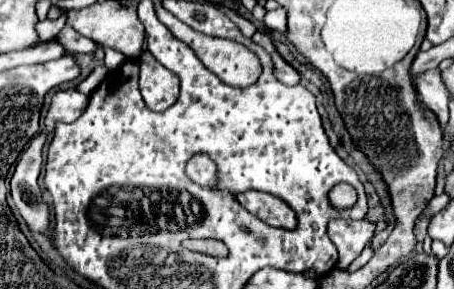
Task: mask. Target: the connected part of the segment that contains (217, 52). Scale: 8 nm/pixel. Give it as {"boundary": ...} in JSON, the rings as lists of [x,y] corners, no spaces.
{"boundary":[[[176,17],[168,19],[166,26],[177,40],[189,44],[189,46],[197,52],[199,60],[201,60],[215,76],[219,76],[225,84],[229,84],[229,86],[233,87],[245,88],[254,84],[259,78],[262,72],[259,59],[247,47],[239,44],[239,42],[233,42],[233,40],[227,40],[227,38],[205,36],[205,34],[201,34],[201,32],[195,32],[193,28],[189,28],[187,24],[181,22]]]}

